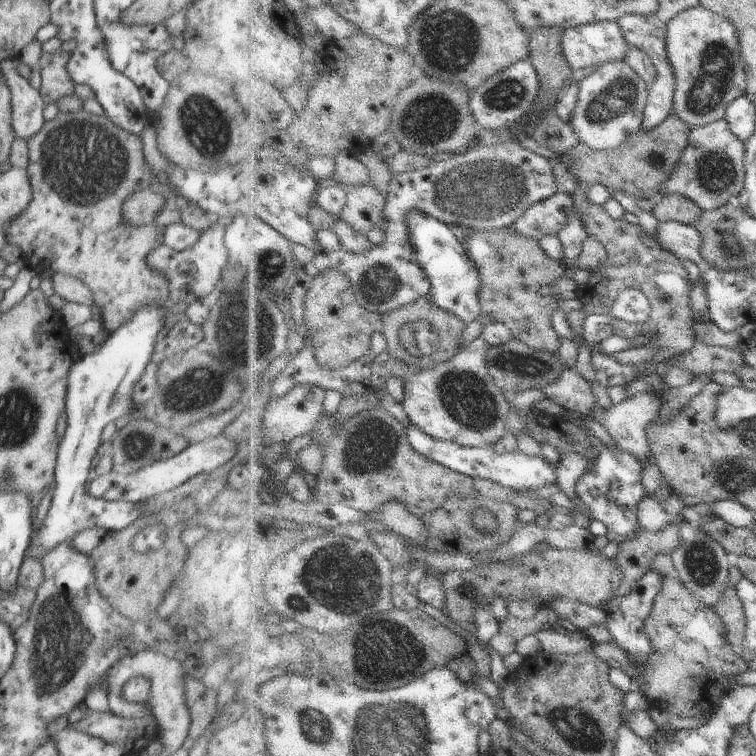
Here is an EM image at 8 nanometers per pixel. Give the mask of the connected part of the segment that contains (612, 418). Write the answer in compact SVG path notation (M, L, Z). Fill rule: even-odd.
M642 393L624 403L614 404L608 410L598 408L596 414L591 416L601 423L624 449L636 454L646 465L650 456L654 458L652 444L649 442L649 426L660 416L661 399L660 395Z

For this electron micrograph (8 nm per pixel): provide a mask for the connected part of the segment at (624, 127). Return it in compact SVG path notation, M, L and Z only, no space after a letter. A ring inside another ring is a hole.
M615 61L601 66L581 84L579 102L575 116L571 121L578 141L588 144L593 150L606 151L622 147L633 135L643 130L645 113L649 104L650 86L636 73L636 70L625 61Z

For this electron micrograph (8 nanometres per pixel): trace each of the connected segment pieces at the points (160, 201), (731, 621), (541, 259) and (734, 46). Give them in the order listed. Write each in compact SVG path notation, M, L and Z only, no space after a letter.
M145 189L128 196L123 204L123 222L130 227L146 227L163 210L166 199Z
M732 586L725 589L712 610L725 625L725 640L741 650L745 640L746 620L736 589Z
M464 228L468 237L464 246L479 267L483 281L480 305L483 314L480 320L485 327L494 322L505 323L513 331L515 339L526 342L532 349L558 353L563 338L556 331L553 319L560 305L559 297L555 293L542 296L540 288L553 285L566 274L566 264L552 259L544 251L540 239L525 236L511 228L492 231Z
M701 5L678 14L670 22L667 44L669 45L669 58L677 73L677 92L673 114L686 120L691 128L705 126L723 119L729 105L735 99L745 95L748 87L748 74L745 61L741 60L740 43L740 33L732 21Z

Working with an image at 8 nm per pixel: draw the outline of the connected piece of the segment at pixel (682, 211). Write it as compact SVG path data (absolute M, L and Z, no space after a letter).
M666 195L659 199L653 214L662 222L677 221L694 225L704 212L690 198L683 195Z

